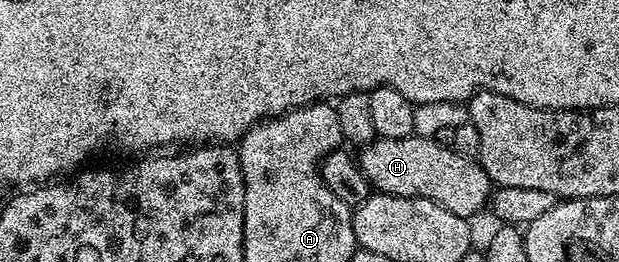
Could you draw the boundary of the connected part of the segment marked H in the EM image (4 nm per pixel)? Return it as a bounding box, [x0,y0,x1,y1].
[357,137,493,220]

